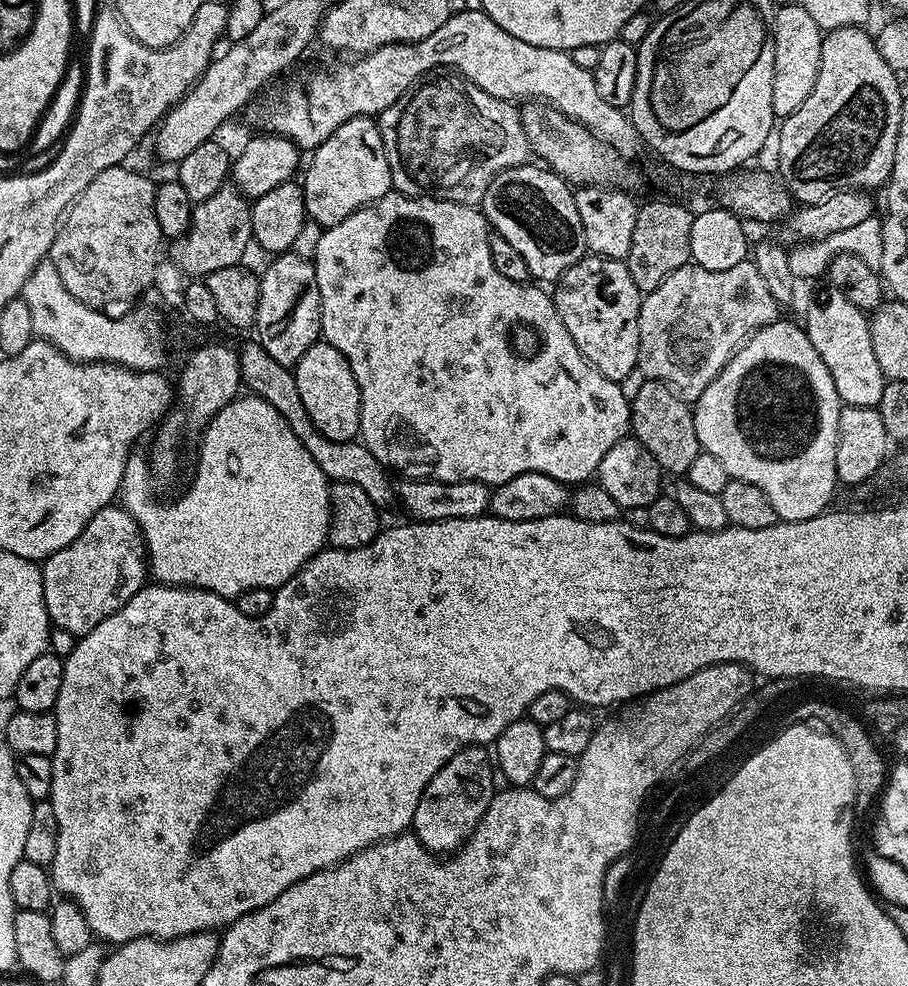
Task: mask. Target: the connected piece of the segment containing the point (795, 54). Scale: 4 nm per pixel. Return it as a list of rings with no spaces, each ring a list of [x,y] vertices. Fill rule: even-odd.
[[[791,2],[775,9],[772,17],[772,33],[774,34],[774,78],[770,90],[770,102],[777,118],[794,114],[806,98],[810,98],[810,90],[814,90],[814,82],[818,82],[818,66],[822,58],[822,42],[825,33],[820,31],[818,22],[802,6],[794,6]]]

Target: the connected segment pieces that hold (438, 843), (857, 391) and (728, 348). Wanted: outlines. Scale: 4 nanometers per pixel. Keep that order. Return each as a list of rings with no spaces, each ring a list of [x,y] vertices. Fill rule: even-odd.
[[[484,746],[462,748],[430,778],[426,790],[420,795],[418,810],[414,810],[411,831],[433,854],[451,854],[460,849],[478,826],[482,814],[490,806],[494,795],[492,788],[494,760]]]
[[[823,287],[813,294],[804,312],[802,327],[814,350],[818,350],[818,358],[826,362],[826,370],[830,370],[830,378],[834,378],[834,390],[838,390],[841,405],[879,408],[886,381],[882,366],[878,366],[878,357],[874,354],[869,317],[865,309],[854,306],[854,302],[850,302],[842,290]]]
[[[751,259],[730,266],[730,270],[706,270],[694,263],[687,263],[654,291],[647,293],[640,301],[640,349],[638,350],[638,372],[641,377],[659,380],[667,384],[682,400],[694,402],[714,382],[714,378],[736,353],[736,349],[758,328],[772,324],[778,318],[772,307],[777,304],[770,294],[758,266]]]

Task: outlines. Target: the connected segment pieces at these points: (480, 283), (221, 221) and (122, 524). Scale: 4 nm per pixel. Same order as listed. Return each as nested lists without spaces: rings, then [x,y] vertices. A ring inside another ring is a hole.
[[[389,194],[381,200],[377,200],[374,204],[367,204],[365,208],[359,208],[354,214],[350,214],[342,222],[338,222],[334,226],[323,229],[318,238],[318,250],[314,257],[316,266],[316,277],[318,278],[318,294],[320,295],[320,331],[323,339],[330,346],[334,346],[334,350],[338,350],[338,354],[342,354],[342,358],[346,358],[346,362],[350,362],[350,370],[354,374],[354,378],[358,382],[358,390],[360,391],[360,435],[359,439],[368,447],[370,454],[374,454],[374,458],[378,458],[380,463],[389,469],[397,468],[404,478],[427,478],[430,480],[440,480],[443,484],[453,484],[459,480],[477,480],[489,486],[495,486],[502,482],[510,482],[510,478],[518,478],[518,474],[530,474],[537,472],[538,474],[546,474],[550,478],[554,478],[558,482],[562,482],[566,486],[580,486],[585,482],[591,481],[596,476],[598,466],[602,462],[602,458],[606,458],[606,450],[610,450],[610,446],[614,446],[614,442],[625,439],[629,435],[630,425],[632,423],[632,409],[630,407],[629,397],[624,396],[624,392],[617,381],[611,384],[604,384],[604,392],[600,392],[600,396],[592,396],[592,392],[588,392],[588,388],[560,388],[560,384],[556,384],[556,388],[552,388],[552,384],[544,384],[544,372],[552,372],[552,368],[544,368],[544,364],[552,364],[552,356],[564,356],[564,352],[568,352],[568,348],[572,348],[572,344],[568,344],[570,334],[566,330],[566,326],[562,326],[562,318],[558,318],[558,310],[556,309],[555,299],[551,295],[548,296],[535,283],[519,284],[518,282],[510,282],[510,278],[502,278],[502,274],[498,274],[498,270],[494,270],[494,261],[490,259],[490,246],[488,245],[488,237],[490,229],[488,220],[479,207],[471,204],[459,204],[453,200],[433,200],[431,196],[402,196],[399,194]],[[516,320],[528,320],[534,322],[540,330],[542,330],[542,340],[544,340],[544,348],[542,352],[524,352],[516,346],[516,340],[510,344],[506,344],[506,328],[516,322]]]
[[[225,182],[218,190],[218,194],[206,198],[193,207],[190,226],[184,231],[183,236],[173,243],[176,245],[172,248],[172,256],[188,278],[207,278],[210,274],[214,274],[214,270],[226,270],[226,266],[240,264],[243,261],[244,251],[247,250],[248,244],[250,248],[252,243],[252,205],[249,197],[243,196],[235,184]]]
[[[123,506],[98,510],[70,546],[62,546],[43,561],[42,599],[51,627],[69,632],[72,638],[90,634],[98,622],[126,606],[149,576],[148,548],[136,519]]]

